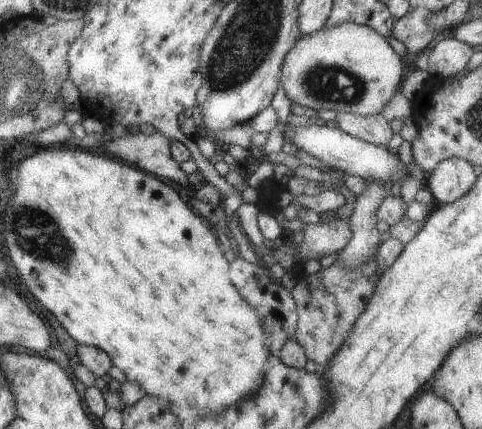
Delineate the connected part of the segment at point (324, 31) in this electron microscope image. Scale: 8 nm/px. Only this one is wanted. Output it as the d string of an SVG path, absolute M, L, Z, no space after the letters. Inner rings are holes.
M341 22L299 36L281 62L278 83L285 97L297 105L370 116L387 105L401 77L401 61L379 32L363 24Z

